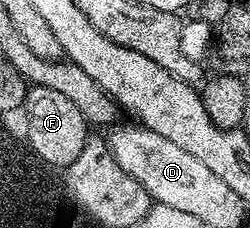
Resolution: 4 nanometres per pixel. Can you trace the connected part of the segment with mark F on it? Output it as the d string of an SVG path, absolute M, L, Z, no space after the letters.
M31 85L26 90L24 104L23 131L27 133L27 145L33 155L44 164L68 167L82 152L83 145L89 136L89 122L74 103L63 93L47 86Z

